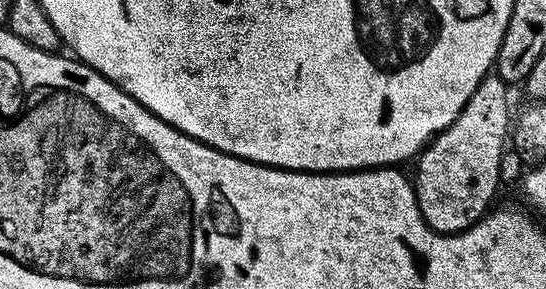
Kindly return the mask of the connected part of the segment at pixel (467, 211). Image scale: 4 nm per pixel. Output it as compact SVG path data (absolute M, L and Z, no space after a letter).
M488 74L479 83L469 102L465 102L461 114L457 114L455 121L419 153L417 157L419 165L415 168L415 176L413 172L415 201L425 222L434 232L444 232L446 236L452 236L455 232L472 228L496 203L494 202L495 191L499 188L499 175L503 172L503 151L508 151L509 133L513 127L513 112L511 114L507 92L509 92L509 86L502 78Z

